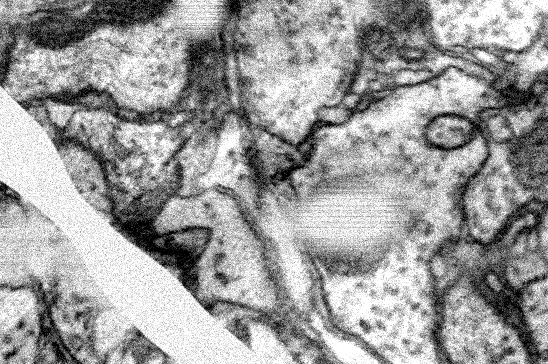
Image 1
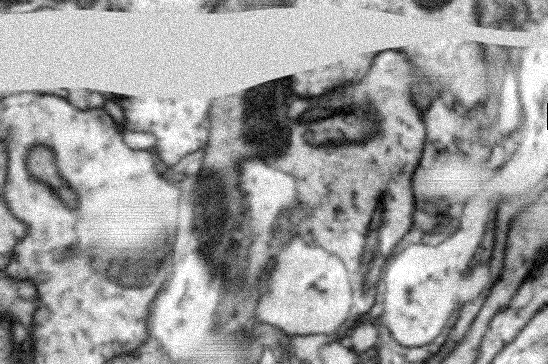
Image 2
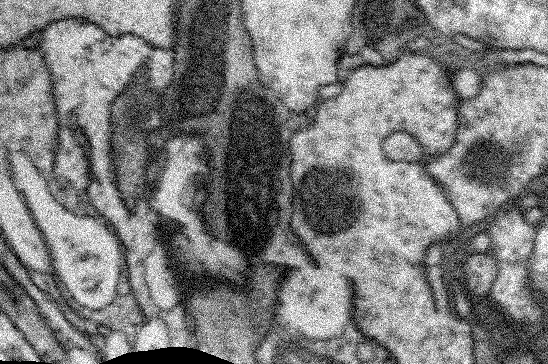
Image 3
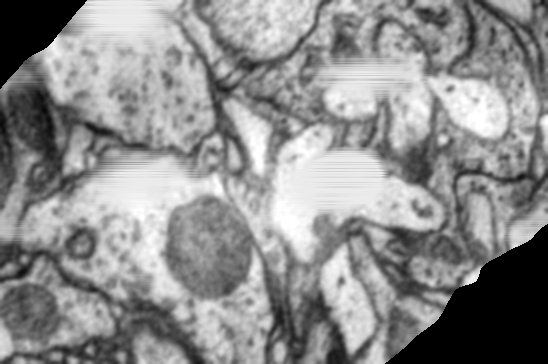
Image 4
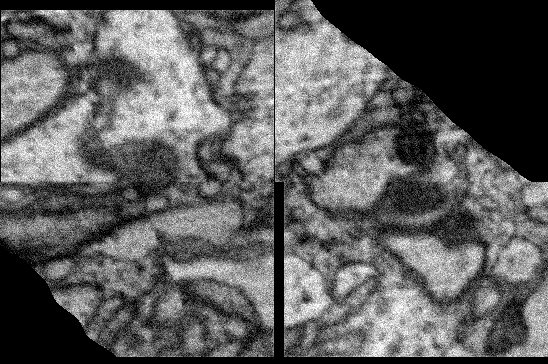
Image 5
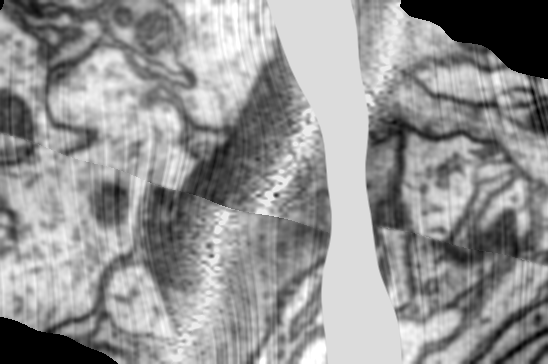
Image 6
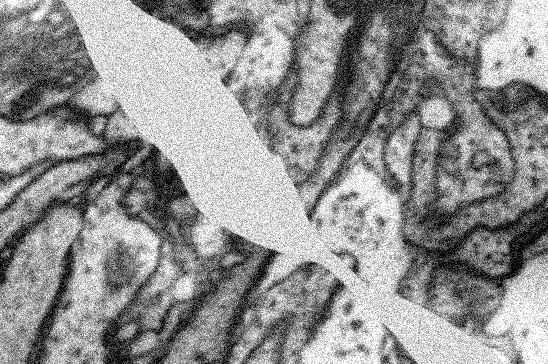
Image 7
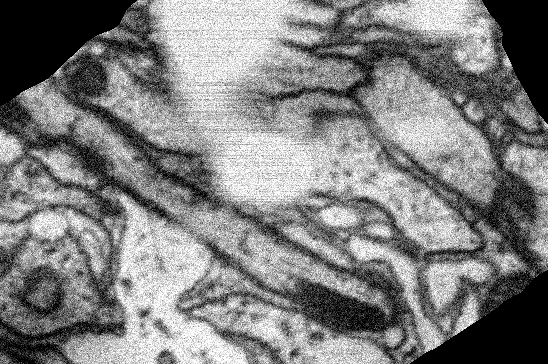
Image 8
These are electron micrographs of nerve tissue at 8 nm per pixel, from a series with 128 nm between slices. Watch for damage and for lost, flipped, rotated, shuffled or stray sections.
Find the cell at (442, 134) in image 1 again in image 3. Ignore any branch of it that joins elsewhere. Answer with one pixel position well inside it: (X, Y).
(399, 147)

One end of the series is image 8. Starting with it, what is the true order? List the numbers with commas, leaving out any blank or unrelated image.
8, 7, 5, 4, 1, 2, 3, 6

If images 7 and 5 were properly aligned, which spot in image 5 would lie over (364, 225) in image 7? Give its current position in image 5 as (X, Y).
(292, 302)

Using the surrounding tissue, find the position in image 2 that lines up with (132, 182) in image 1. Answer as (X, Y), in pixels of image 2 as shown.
(334, 171)

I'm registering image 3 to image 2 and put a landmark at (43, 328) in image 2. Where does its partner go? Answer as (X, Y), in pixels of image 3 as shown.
(418, 295)

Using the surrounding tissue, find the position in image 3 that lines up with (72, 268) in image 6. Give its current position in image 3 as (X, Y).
(387, 297)

